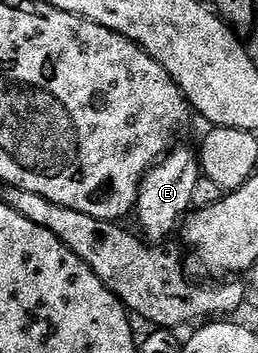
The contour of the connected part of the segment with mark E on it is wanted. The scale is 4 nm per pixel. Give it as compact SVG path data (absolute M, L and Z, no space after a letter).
M179 147L167 152L144 174L144 179L140 182L134 219L140 222L139 234L152 245L171 240L168 238L175 231L177 234L182 220L193 210L194 185L198 185L202 174L200 160L193 148L191 151L188 147Z

